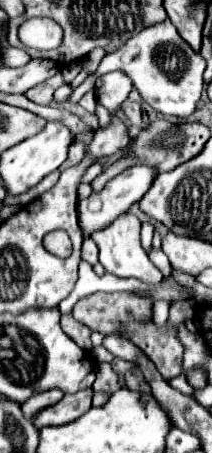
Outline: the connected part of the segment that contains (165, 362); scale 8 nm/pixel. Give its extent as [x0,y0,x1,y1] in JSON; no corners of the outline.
[73,293,195,379]

